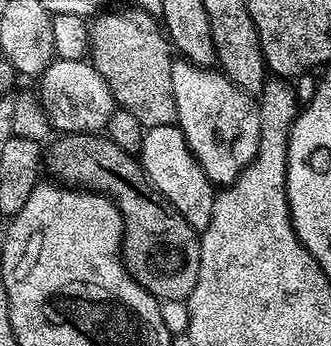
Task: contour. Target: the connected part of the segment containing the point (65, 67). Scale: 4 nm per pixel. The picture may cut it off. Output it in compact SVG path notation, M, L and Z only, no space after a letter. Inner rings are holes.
M56 58L38 77L37 84L37 99L52 129L64 135L104 131L117 107L105 78L87 60Z

